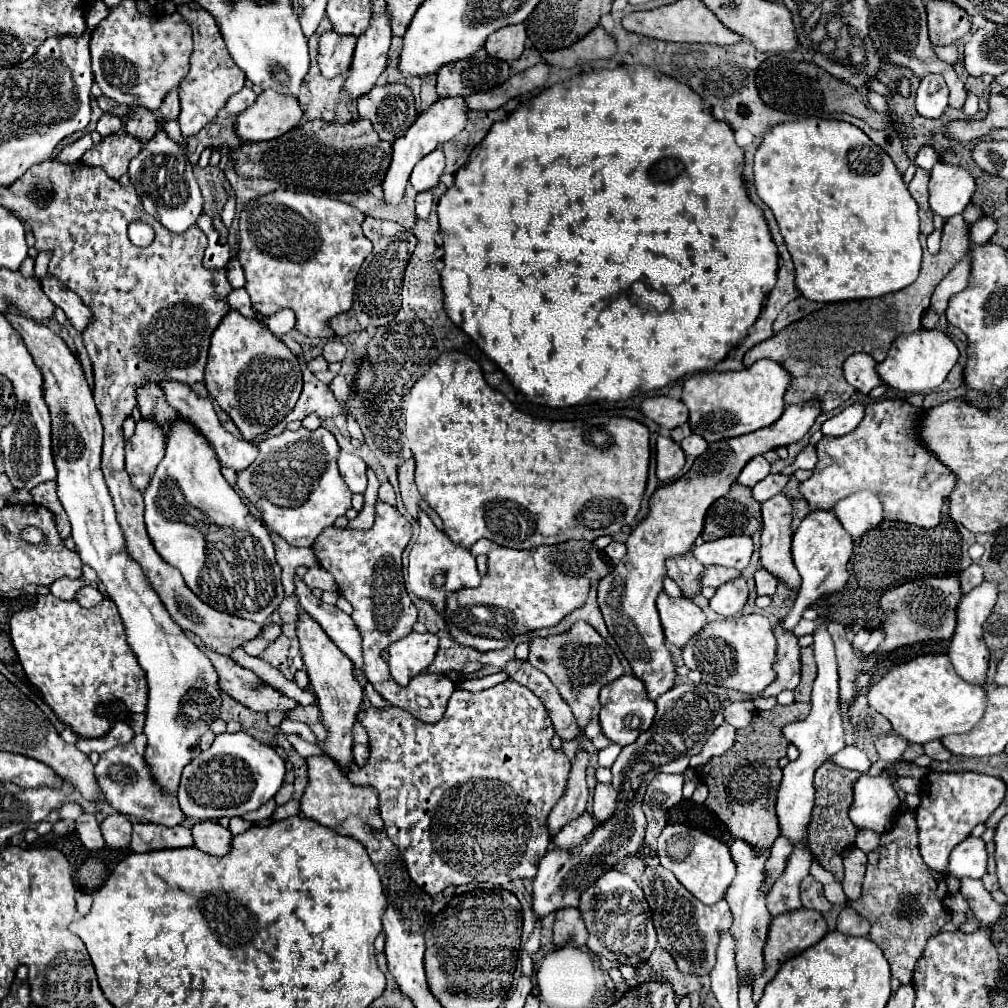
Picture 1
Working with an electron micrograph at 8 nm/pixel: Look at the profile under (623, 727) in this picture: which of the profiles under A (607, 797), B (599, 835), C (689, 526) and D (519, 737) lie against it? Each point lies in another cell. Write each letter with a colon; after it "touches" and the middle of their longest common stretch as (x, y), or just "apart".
A: apart
B: touches (647, 729)
C: touches (644, 687)
D: apart

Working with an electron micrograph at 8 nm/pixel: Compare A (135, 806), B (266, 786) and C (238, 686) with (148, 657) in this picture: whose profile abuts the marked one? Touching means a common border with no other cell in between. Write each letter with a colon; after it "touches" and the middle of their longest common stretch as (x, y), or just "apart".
A: touches (150, 768)
B: touches (183, 769)
C: touches (206, 657)

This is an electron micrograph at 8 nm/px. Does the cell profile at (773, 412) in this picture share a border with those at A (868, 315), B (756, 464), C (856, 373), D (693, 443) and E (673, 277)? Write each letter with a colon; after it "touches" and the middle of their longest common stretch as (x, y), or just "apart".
A: touches (783, 366)
B: apart
C: apart
D: touches (701, 436)
E: touches (697, 373)

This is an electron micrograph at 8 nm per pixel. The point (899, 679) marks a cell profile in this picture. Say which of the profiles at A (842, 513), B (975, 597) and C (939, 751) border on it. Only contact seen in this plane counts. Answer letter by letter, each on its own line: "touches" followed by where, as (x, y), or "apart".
A: apart
B: touches (960, 675)
C: touches (932, 740)

